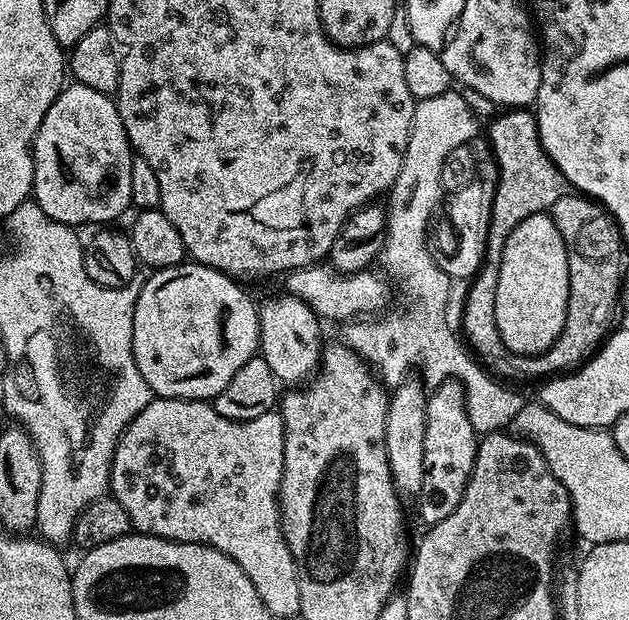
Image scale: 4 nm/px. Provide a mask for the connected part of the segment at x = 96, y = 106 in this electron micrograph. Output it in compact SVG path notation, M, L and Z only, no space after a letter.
M77 84L63 85L61 92L56 96L56 100L52 104L52 108L48 108L48 112L44 116L44 120L40 124L40 128L34 137L34 188L32 191L33 201L37 202L38 207L48 216L52 216L52 220L62 222L65 226L73 226L82 228L85 222L98 222L94 224L110 224L113 218L118 218L126 209L131 209L130 197L132 196L132 160L135 155L130 149L130 141L124 132L124 124L120 120L120 112L118 111L117 101L109 94L101 94L96 92L96 88L88 88Z

